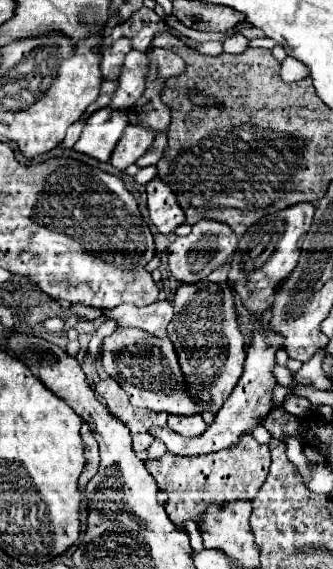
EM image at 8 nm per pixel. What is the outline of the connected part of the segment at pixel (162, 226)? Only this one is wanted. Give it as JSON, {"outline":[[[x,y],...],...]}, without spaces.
{"outline":[[[155,177],[145,187],[147,187],[149,217],[159,233],[171,233],[175,227],[185,223],[183,209],[179,207],[175,193],[171,191],[171,187],[167,187],[167,183]]]}

